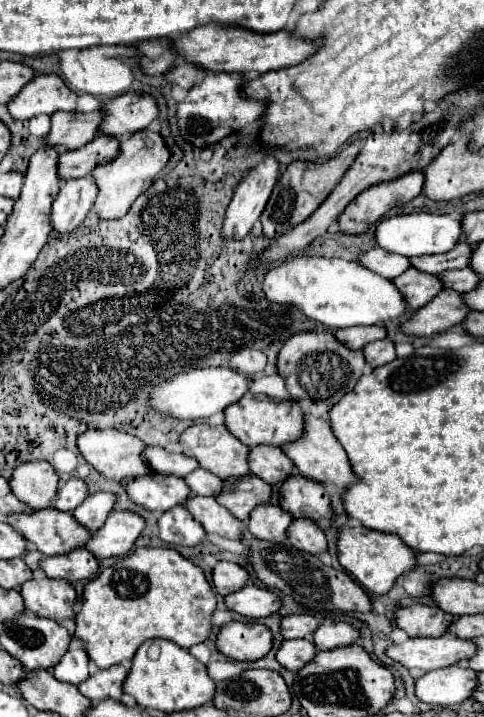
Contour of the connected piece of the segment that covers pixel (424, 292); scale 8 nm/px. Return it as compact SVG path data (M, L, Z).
M413 267L407 269L403 275L399 275L397 279L393 279L393 283L405 295L407 305L411 309L421 309L443 289L441 279L437 275L429 275Z

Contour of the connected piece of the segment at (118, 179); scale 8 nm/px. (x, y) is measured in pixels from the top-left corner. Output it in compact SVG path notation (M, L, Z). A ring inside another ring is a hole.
M143 129L143 131L133 133L127 139L121 139L119 153L115 155L115 159L111 159L109 163L97 165L97 169L91 173L97 183L97 189L99 189L95 205L93 205L93 211L97 213L97 217L101 217L101 219L123 217L129 211L129 207L133 205L135 197L145 193L149 189L149 185L153 183L153 177L169 163L169 157L171 157L171 153L165 147L161 135L151 129Z

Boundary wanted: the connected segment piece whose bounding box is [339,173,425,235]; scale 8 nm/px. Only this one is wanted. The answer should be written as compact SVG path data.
M409 173L397 181L387 181L367 189L361 197L355 197L339 217L339 229L343 235L365 233L373 223L377 223L387 211L399 203L407 203L417 197L423 189L425 175Z

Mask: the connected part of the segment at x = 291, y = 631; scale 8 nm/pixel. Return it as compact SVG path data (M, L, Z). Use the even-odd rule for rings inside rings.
M289 615L281 621L281 633L285 639L311 637L319 627L319 619L313 615Z

